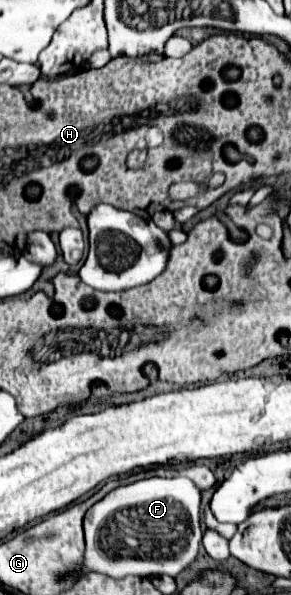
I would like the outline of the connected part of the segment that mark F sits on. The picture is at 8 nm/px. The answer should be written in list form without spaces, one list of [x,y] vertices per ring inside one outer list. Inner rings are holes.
[[[150,477],[124,487],[110,491],[102,501],[92,505],[84,517],[84,535],[86,535],[86,553],[78,573],[78,579],[86,573],[102,573],[114,579],[126,575],[138,577],[158,577],[170,575],[176,577],[184,571],[198,555],[202,531],[200,531],[200,491],[186,477]]]

